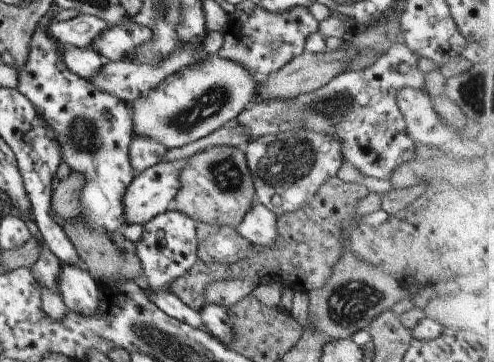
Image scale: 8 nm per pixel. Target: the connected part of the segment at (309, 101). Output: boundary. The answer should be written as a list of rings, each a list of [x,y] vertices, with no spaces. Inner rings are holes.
[[[405,43],[394,44],[370,67],[343,72],[327,85],[293,99],[255,101],[236,117],[235,122],[245,129],[251,142],[266,135],[288,136],[298,129],[337,138],[342,145],[344,162],[356,167],[363,176],[389,180],[398,165],[415,158],[415,141],[406,131],[397,107],[396,91],[405,86],[418,90],[425,87],[425,73],[418,69],[418,58]],[[403,65],[409,67],[405,73],[399,70]]]

